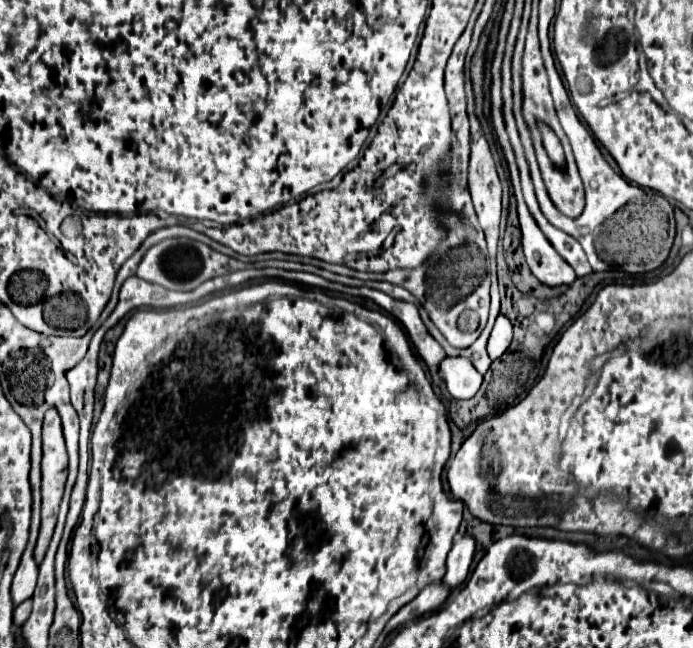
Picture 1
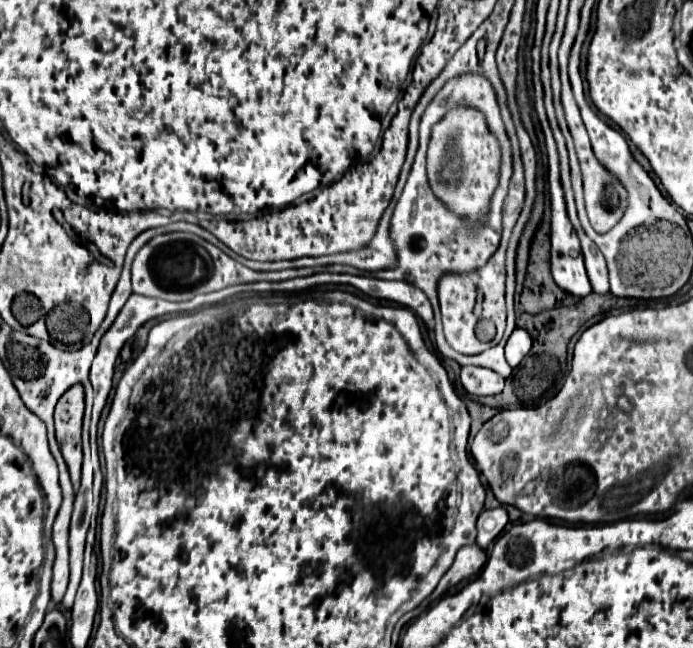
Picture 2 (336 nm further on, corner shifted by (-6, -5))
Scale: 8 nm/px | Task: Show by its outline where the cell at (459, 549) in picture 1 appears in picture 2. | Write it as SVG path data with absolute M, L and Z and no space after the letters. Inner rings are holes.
M496 507L496 509L484 509L478 517L478 545L482 549L486 549L498 535L500 531L506 527L508 523L508 511L504 507Z

